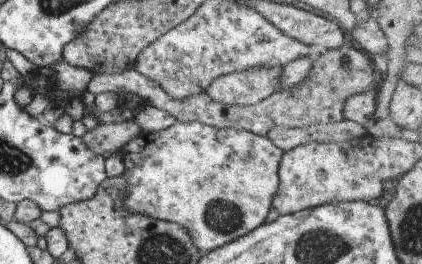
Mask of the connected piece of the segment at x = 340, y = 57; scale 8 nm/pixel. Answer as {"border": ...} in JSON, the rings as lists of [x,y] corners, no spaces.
{"border":[[[346,42],[338,48],[328,49],[323,54],[319,54],[311,62],[309,74],[299,83],[274,91],[264,100],[258,101],[256,105],[240,106],[217,103],[205,91],[183,99],[175,99],[169,97],[169,94],[166,94],[159,84],[153,83],[133,68],[124,69],[114,74],[106,72],[104,75],[92,75],[86,90],[96,96],[102,92],[121,92],[122,94],[131,92],[141,97],[144,103],[169,112],[178,122],[198,121],[217,129],[232,127],[266,137],[266,132],[270,130],[270,127],[276,125],[286,128],[304,128],[318,123],[340,122],[343,120],[341,108],[346,98],[353,94],[374,90],[376,83],[376,77],[368,58],[360,50],[356,50]]]}

